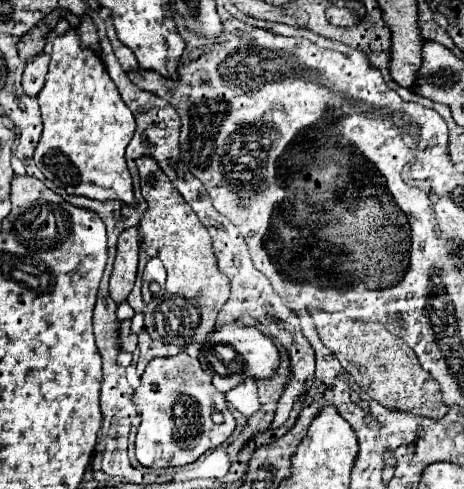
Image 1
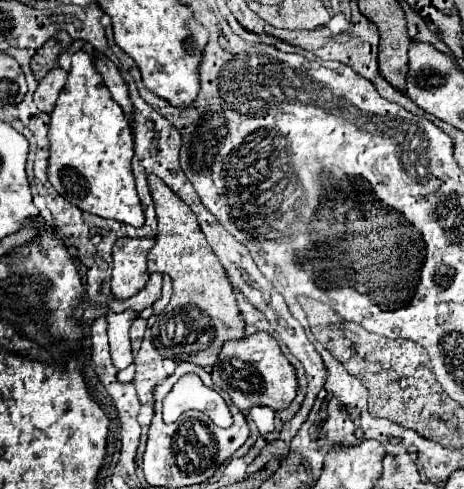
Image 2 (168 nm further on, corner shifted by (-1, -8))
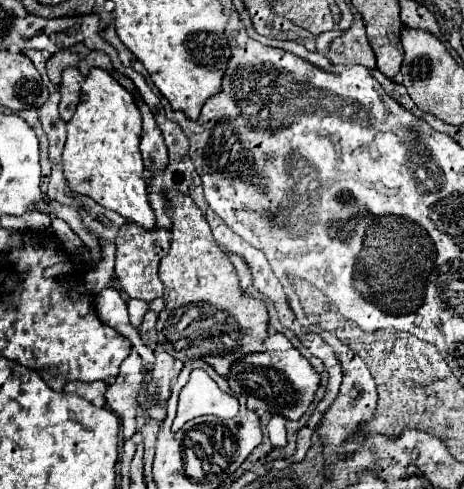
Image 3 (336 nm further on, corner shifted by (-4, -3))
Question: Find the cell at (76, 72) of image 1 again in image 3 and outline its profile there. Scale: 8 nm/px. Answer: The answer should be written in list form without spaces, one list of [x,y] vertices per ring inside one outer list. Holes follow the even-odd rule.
[[[92,67],[90,73],[84,77],[82,97],[76,107],[76,113],[66,123],[68,139],[64,145],[62,163],[64,163],[64,177],[68,181],[68,187],[74,193],[94,199],[98,205],[120,213],[124,219],[128,219],[144,229],[154,229],[154,213],[146,199],[144,163],[142,163],[142,155],[138,149],[140,133],[142,133],[140,125],[142,125],[142,119],[140,119],[140,113],[138,113],[138,107],[136,107],[132,95],[106,69]]]

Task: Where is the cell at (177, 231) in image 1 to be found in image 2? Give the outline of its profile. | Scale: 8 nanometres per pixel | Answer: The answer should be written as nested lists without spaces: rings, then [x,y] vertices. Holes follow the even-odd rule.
[[[151,174],[147,182],[159,220],[157,244],[149,252],[149,274],[169,274],[173,280],[171,302],[157,316],[157,322],[151,328],[153,344],[165,358],[175,362],[187,360],[203,368],[213,368],[221,352],[221,344],[245,336],[245,322],[237,310],[235,292],[189,206],[155,174]]]

